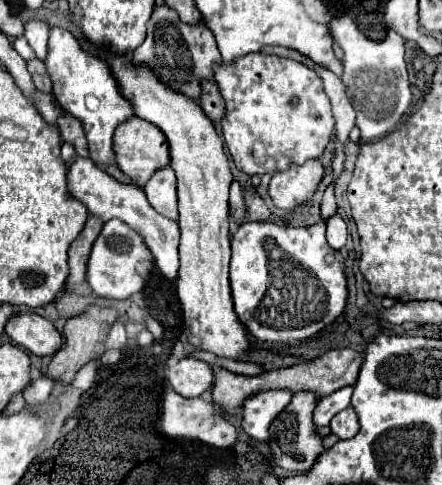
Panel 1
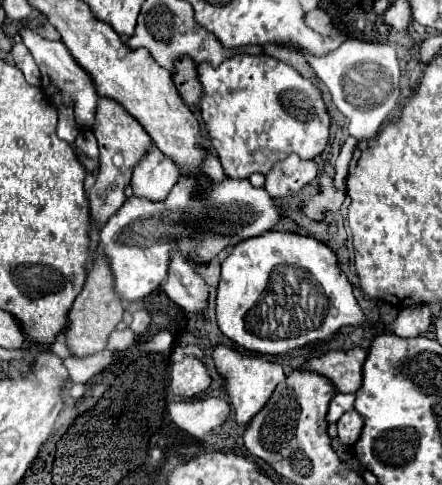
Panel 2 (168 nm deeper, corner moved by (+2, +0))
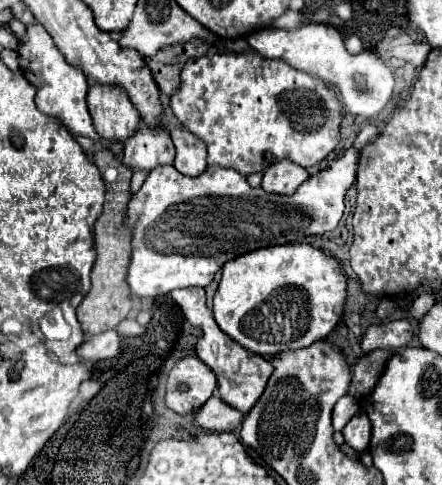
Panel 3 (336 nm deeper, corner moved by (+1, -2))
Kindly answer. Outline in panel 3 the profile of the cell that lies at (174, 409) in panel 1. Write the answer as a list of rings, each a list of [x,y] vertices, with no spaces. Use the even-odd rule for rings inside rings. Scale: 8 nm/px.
[[[211,396],[205,402],[205,406],[199,412],[195,412],[193,420],[205,430],[233,432],[243,422],[243,414],[239,414],[239,410],[235,410],[233,406],[225,404],[221,398]]]

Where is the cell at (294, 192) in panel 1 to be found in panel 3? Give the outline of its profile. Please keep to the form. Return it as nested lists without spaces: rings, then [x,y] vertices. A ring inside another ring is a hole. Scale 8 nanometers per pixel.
[[[281,160],[263,172],[261,188],[265,192],[291,196],[307,178],[309,178],[309,172],[305,168],[293,164],[291,160]]]

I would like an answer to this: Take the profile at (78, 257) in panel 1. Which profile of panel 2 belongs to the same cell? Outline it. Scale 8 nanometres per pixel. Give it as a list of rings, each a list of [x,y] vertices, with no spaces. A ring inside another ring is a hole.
[[[100,98],[98,102],[94,136],[100,146],[100,168],[88,200],[90,200],[92,228],[100,230],[108,222],[108,218],[126,202],[124,188],[130,184],[130,172],[134,172],[134,164],[142,160],[142,156],[146,156],[146,148],[152,148],[154,142],[144,132],[144,128],[120,104],[108,98]]]

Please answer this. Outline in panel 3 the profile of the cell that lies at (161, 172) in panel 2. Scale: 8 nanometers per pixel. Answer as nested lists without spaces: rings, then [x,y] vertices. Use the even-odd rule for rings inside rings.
[[[139,126],[139,130],[125,140],[123,162],[131,170],[153,170],[161,164],[173,164],[175,146],[163,126]]]

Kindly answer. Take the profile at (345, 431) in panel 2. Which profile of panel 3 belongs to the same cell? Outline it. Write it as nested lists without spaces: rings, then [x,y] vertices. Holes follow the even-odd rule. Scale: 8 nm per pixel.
[[[359,412],[355,414],[347,426],[343,428],[343,436],[345,436],[345,442],[357,450],[357,452],[365,452],[369,448],[369,438],[371,438],[371,422],[367,418],[365,412]]]

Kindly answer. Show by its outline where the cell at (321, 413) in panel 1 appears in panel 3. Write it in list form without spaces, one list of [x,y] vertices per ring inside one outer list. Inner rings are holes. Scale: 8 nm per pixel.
[[[345,394],[345,396],[335,404],[335,408],[333,408],[333,428],[335,428],[335,430],[343,430],[343,426],[345,426],[357,412],[359,412],[359,402],[357,402],[353,396]]]

